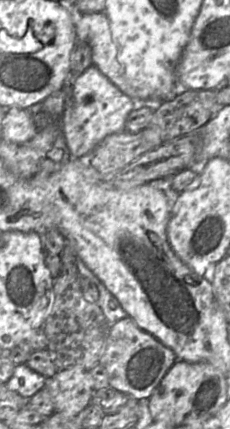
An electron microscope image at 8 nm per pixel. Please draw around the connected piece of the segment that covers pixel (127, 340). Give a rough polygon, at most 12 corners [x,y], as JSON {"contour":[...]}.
{"contour":[[126,317],[110,326],[99,364],[110,387],[151,396],[176,360]]}

